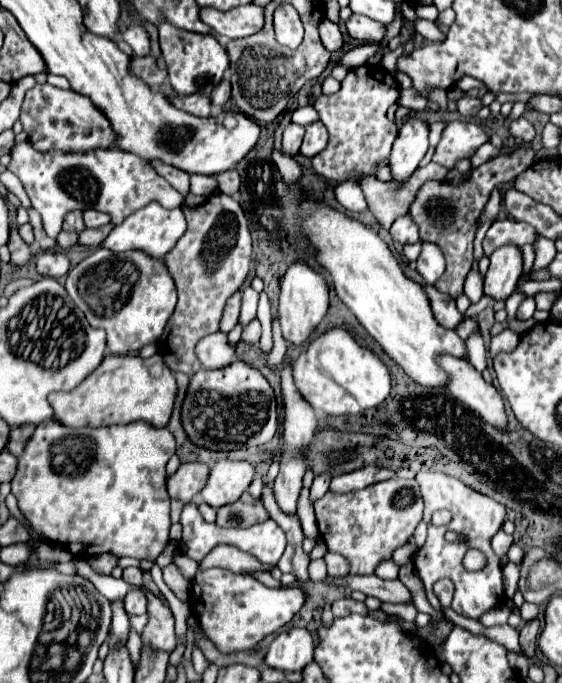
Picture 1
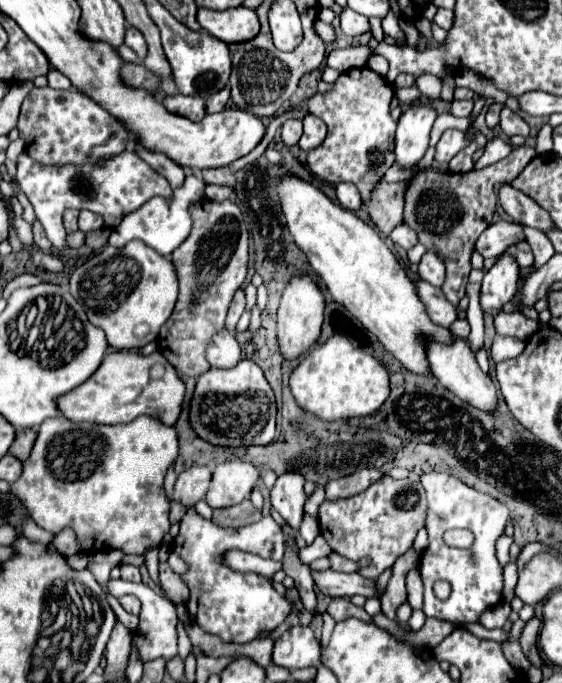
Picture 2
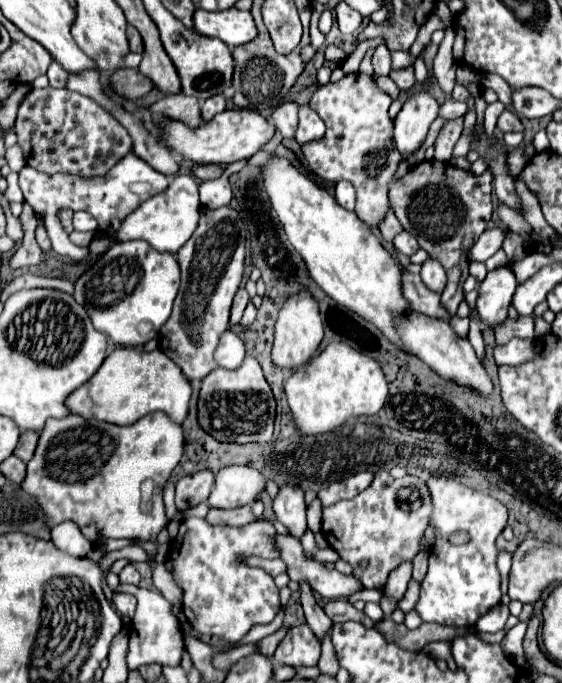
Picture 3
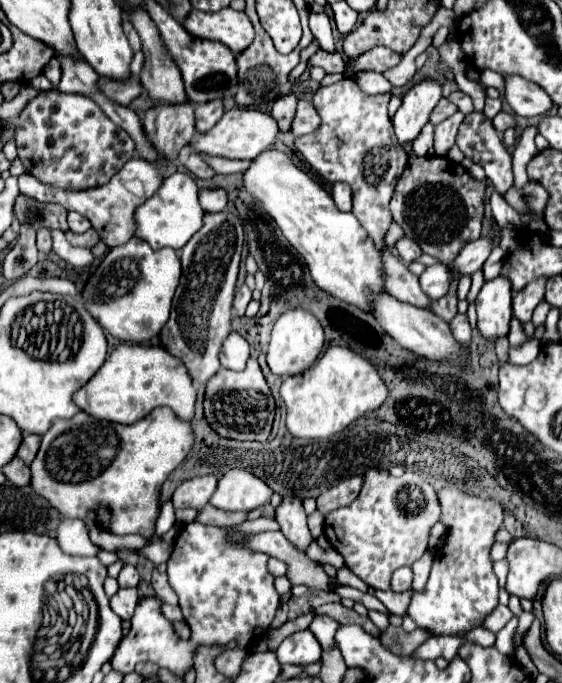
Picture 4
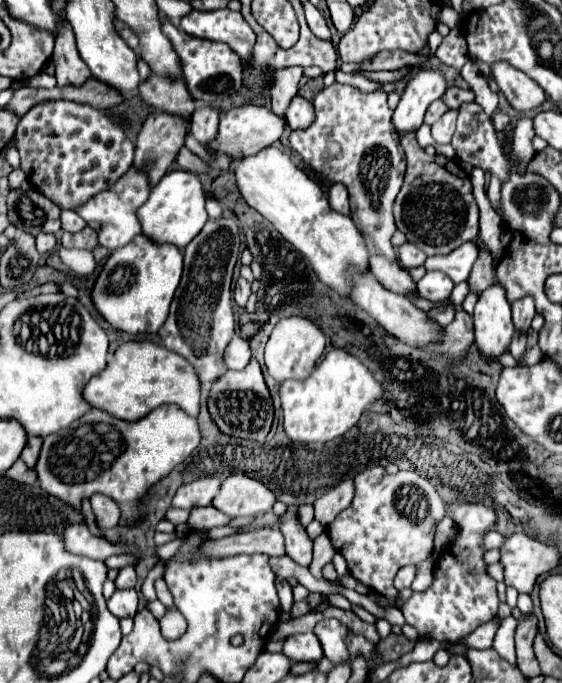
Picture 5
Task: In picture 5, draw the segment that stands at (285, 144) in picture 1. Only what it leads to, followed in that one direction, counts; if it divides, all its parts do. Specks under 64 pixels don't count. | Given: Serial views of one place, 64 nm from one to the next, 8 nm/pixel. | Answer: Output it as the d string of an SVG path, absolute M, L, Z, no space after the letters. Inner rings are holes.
M300 66L294 68L284 68L276 72L276 80L272 82L270 94L272 94L272 112L284 118L284 112L288 110L288 104L292 102L292 96L296 96L298 92L298 82L302 78L302 70Z

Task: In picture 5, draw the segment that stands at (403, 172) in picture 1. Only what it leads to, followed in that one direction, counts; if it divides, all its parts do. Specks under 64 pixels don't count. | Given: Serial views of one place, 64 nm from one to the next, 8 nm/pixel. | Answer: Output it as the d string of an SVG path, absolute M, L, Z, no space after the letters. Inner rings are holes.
M420 70L416 76L408 80L408 86L402 94L398 108L394 110L392 122L400 136L416 132L428 110L428 104L442 98L446 92L446 80L436 70Z

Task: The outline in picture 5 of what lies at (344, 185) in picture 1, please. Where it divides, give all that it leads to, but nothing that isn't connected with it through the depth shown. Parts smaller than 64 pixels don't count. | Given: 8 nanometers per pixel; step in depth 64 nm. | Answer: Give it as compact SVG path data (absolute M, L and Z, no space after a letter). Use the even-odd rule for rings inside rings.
M332 184L330 192L328 192L328 198L330 198L330 206L332 206L336 212L342 212L342 214L348 214L348 212L350 212L348 190L346 190L344 184Z

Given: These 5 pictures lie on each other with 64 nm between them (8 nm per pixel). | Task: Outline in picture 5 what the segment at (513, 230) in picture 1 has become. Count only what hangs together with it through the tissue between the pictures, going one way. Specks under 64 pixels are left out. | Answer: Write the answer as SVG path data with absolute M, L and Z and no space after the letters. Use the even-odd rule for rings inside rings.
M466 242L448 256L426 258L424 266L426 270L442 270L452 278L454 284L458 284L468 278L468 272L472 272L472 264L476 262L478 252L480 252L480 246L476 242Z

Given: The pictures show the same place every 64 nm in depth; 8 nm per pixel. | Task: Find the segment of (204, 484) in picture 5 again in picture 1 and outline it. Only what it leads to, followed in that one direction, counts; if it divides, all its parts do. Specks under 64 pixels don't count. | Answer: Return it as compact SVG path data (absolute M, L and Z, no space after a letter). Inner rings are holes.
M200 462L180 464L180 468L166 480L170 498L182 500L182 502L196 500L200 490L204 488L208 472L210 472L210 468Z

